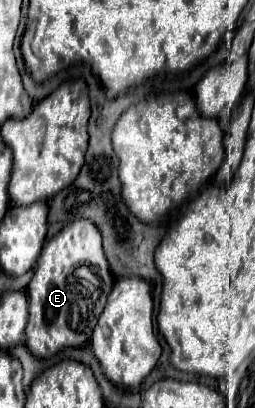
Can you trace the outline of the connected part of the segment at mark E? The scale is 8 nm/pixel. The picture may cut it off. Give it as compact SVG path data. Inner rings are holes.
M78 218L64 226L42 246L34 276L26 288L30 304L26 326L28 350L36 358L48 358L66 346L88 344L112 286L114 276L102 250L98 226L88 218Z

